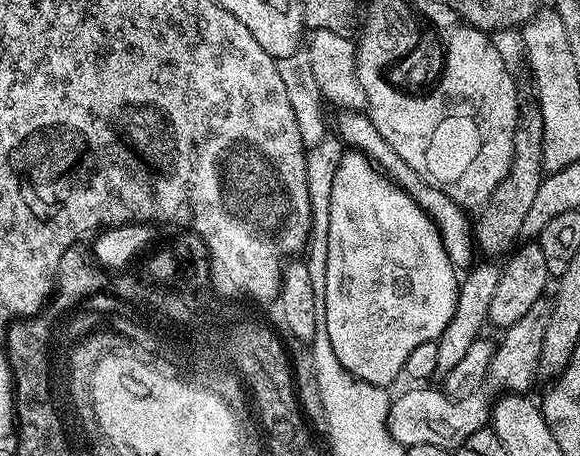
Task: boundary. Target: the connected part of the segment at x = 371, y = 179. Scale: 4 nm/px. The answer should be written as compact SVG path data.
M348 150L343 153L338 170L335 171L334 184L331 187L330 193L330 226L329 226L329 254L327 255L326 263L326 334L330 334L330 346L334 346L334 356L338 358L338 362L342 362L342 366L352 376L357 376L362 382L370 382L374 386L382 389L387 389L388 384L392 384L396 379L401 379L404 367L406 366L406 357L418 346L422 346L422 342L430 342L431 340L437 341L442 334L442 330L446 330L446 326L456 316L456 289L458 287L458 272L457 269L452 267L450 258L446 254L446 246L442 246L442 238L436 230L436 221L431 220L422 209L418 206L418 202L414 202L412 196L408 196L404 191L396 185L393 180L388 179L375 164L372 163L368 157L362 155L361 152L355 150Z

